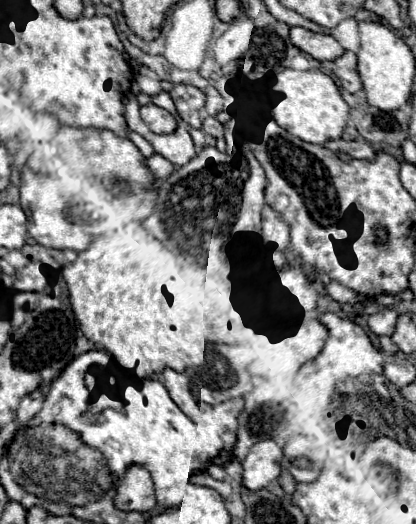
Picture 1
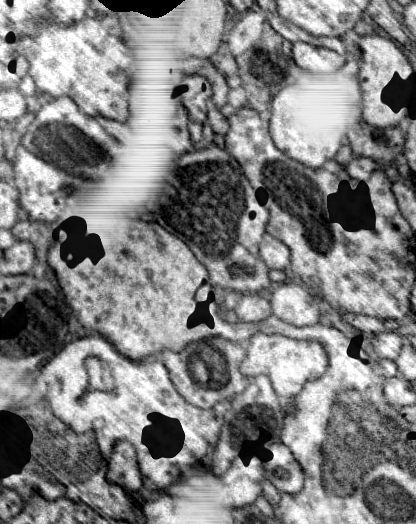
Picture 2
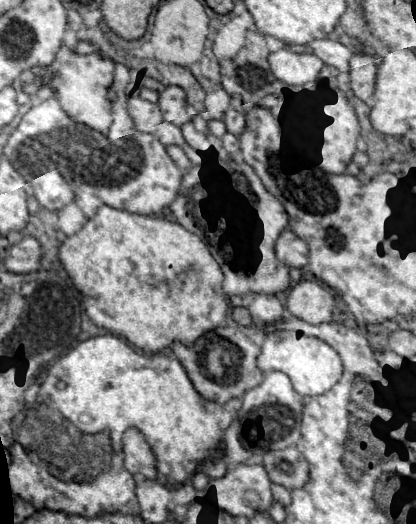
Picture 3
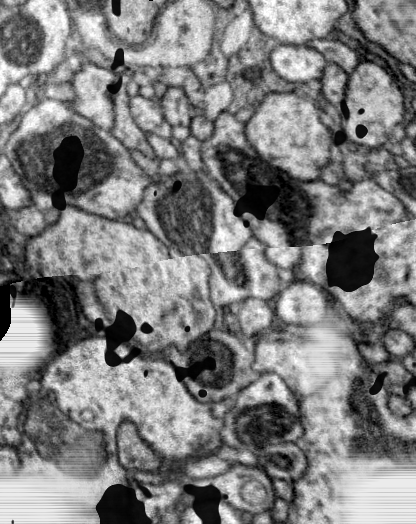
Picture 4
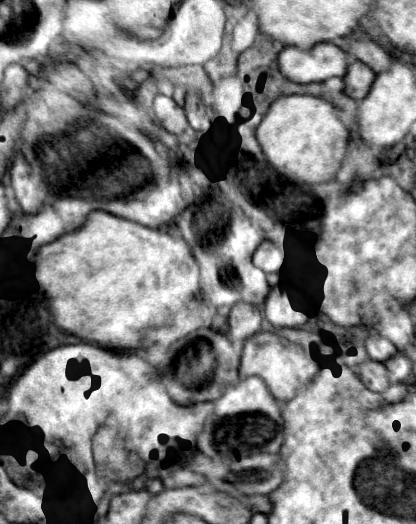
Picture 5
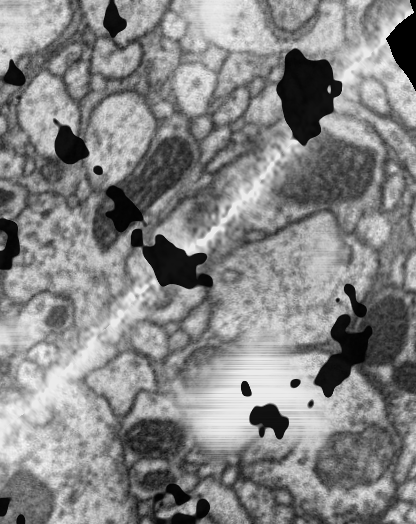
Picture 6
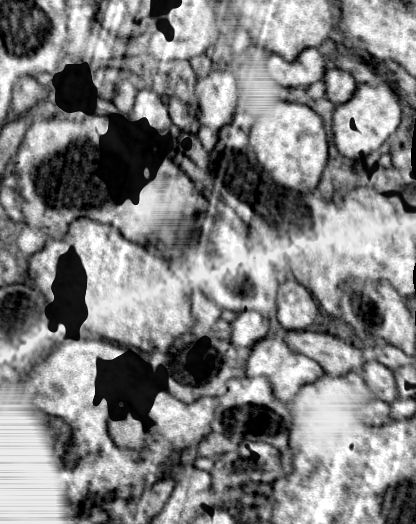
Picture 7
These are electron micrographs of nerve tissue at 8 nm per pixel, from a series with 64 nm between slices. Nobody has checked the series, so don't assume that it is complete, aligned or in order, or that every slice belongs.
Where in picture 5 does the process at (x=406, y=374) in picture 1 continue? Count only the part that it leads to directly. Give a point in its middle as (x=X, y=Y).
(x=373, y=374)

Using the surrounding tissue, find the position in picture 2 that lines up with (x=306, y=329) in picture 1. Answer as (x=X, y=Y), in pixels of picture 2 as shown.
(x=312, y=339)

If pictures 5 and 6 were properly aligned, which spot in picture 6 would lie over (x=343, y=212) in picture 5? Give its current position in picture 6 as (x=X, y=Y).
(x=81, y=221)

